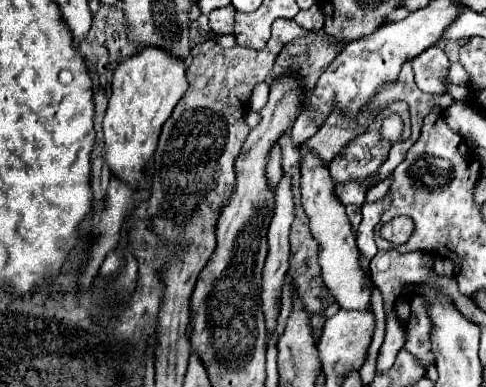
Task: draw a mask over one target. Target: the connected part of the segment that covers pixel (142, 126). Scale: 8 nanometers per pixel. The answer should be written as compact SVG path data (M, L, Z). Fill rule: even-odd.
M158 47L140 49L114 71L112 97L104 115L104 157L110 175L130 187L144 185L144 169L152 161L160 129L186 89L186 63Z

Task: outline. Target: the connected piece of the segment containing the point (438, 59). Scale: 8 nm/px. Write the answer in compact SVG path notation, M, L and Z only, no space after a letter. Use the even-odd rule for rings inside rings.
M432 45L430 49L426 49L418 57L414 57L412 67L414 67L416 85L424 93L438 93L438 95L446 93L450 61L438 45Z

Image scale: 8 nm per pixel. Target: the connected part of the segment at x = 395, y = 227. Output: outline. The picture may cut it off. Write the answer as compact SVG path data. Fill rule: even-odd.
M396 217L380 227L380 235L384 235L386 241L392 243L406 243L412 231L414 231L414 223L410 217Z

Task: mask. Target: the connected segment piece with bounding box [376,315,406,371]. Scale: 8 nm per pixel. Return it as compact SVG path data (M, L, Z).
M388 315L388 323L386 323L386 337L384 343L380 347L378 353L378 367L376 371L388 371L394 365L394 359L398 355L398 351L404 347L404 329L398 323L398 319L394 315Z

